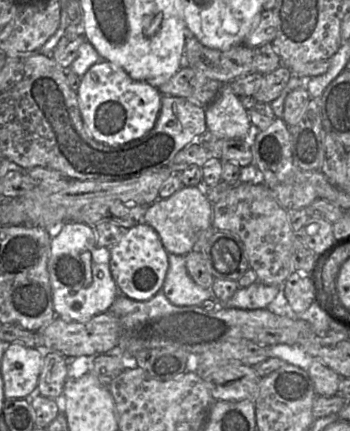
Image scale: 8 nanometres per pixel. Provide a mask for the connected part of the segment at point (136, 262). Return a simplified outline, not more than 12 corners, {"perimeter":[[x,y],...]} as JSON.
{"perimeter":[[148,223],[110,249],[118,293],[137,300],[162,289],[168,251]]}

